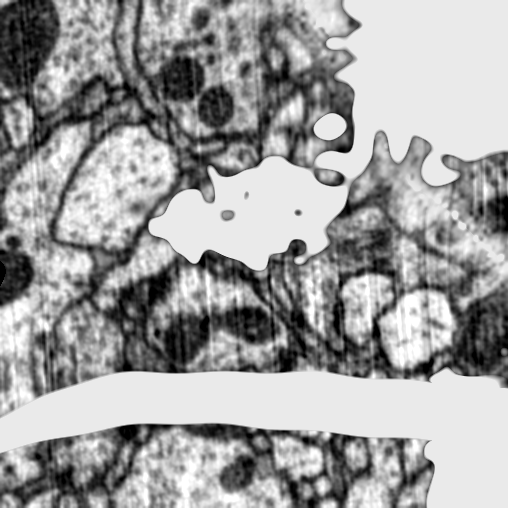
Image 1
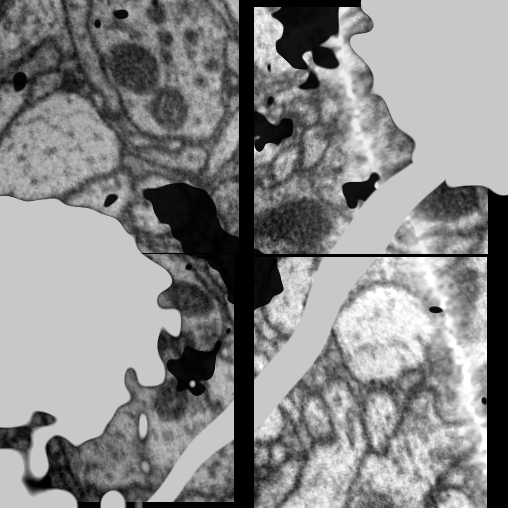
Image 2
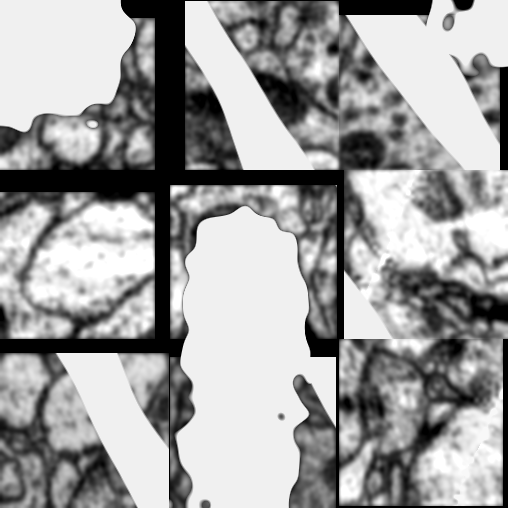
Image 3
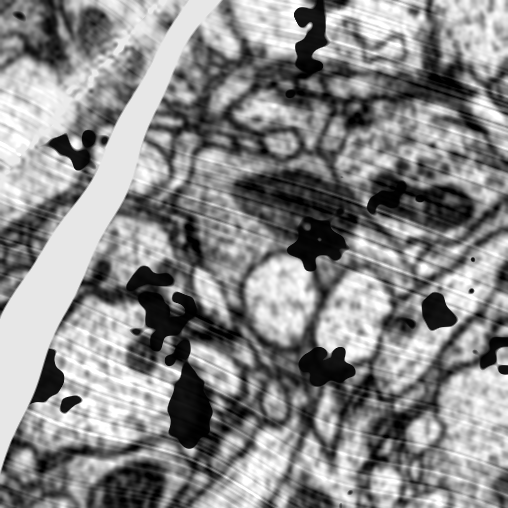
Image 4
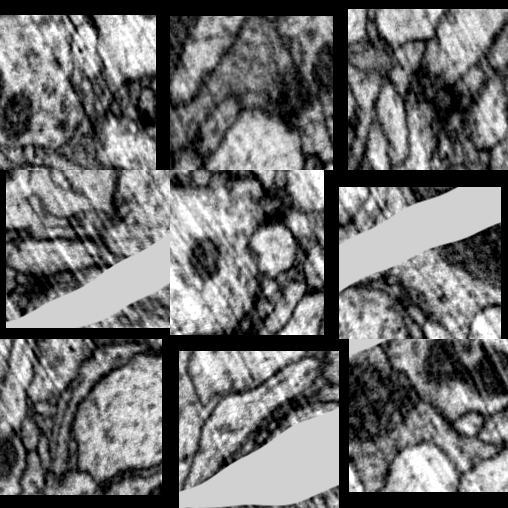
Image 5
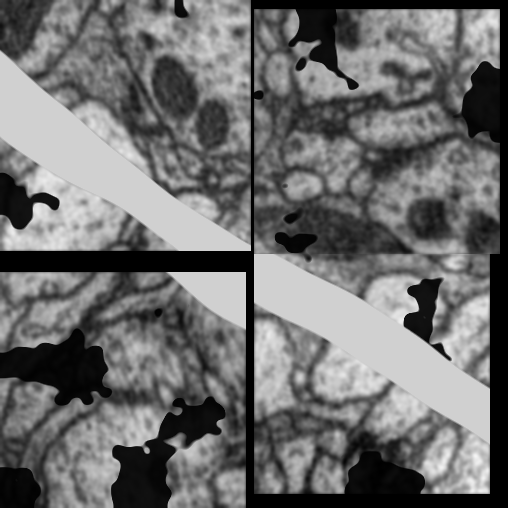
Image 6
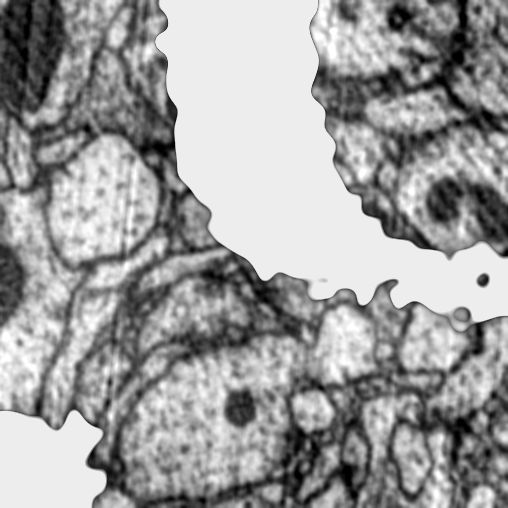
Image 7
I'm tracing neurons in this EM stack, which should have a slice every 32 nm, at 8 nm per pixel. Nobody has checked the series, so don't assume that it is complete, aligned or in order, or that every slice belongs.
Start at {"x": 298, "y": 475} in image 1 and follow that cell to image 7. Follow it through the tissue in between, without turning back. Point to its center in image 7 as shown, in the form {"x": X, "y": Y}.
{"x": 313, "y": 412}

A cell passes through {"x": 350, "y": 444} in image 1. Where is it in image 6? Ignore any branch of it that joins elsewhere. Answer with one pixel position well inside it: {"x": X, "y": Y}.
{"x": 271, "y": 483}

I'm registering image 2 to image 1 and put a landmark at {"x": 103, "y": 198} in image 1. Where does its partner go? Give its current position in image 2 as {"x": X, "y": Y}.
{"x": 39, "y": 148}

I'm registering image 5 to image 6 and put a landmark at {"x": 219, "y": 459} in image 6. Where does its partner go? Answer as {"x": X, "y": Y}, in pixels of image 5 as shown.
{"x": 256, "y": 219}

